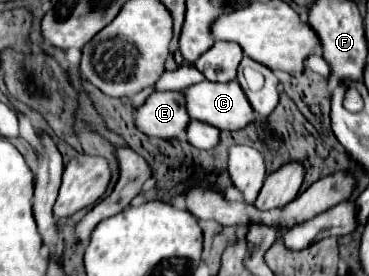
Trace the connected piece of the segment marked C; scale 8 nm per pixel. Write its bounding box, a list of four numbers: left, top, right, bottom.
[185,81,257,129]

